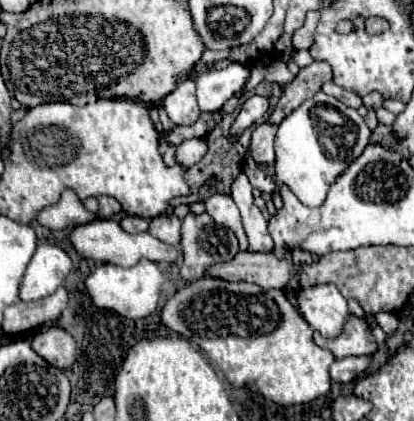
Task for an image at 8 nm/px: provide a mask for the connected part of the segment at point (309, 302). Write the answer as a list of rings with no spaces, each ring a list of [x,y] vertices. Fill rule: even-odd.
[[[334,284],[302,288],[296,294],[300,316],[322,336],[334,338],[342,330],[344,320],[348,318],[346,298]]]

